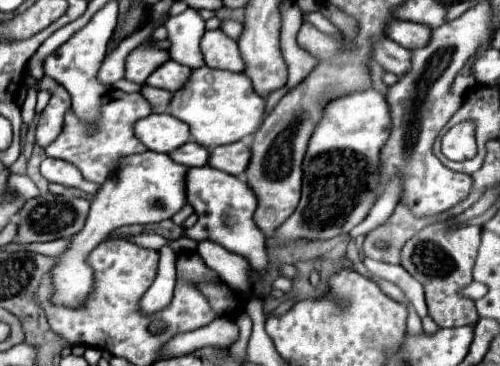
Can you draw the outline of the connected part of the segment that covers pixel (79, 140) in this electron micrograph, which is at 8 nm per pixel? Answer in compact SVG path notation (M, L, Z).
M109 91L101 99L101 119L97 127L87 127L71 109L65 113L65 127L61 135L45 149L49 157L63 159L73 163L85 179L93 183L103 183L115 169L117 161L125 155L143 153L147 147L133 135L133 123L151 115L151 105L141 97L141 93L123 93L123 91Z

